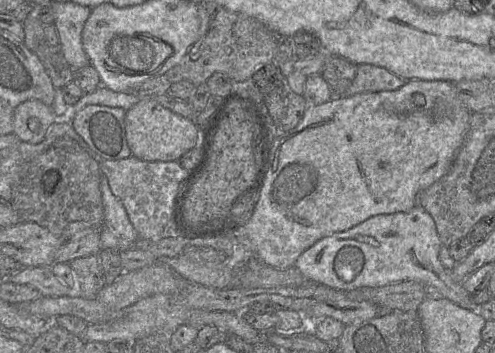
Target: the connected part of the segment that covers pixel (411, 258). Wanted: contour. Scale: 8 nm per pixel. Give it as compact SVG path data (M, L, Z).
M416 205L408 212L372 216L349 230L322 238L305 250L298 257L294 266L309 281L342 291L362 287L384 287L403 281L415 281L427 288L427 296L439 294L462 308L476 311L479 306L473 302L472 295L452 277L451 271L445 269L441 263L439 259L441 245L434 219L421 206Z

